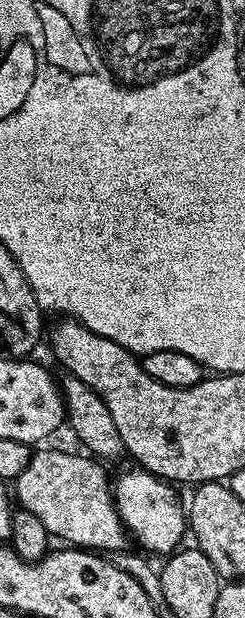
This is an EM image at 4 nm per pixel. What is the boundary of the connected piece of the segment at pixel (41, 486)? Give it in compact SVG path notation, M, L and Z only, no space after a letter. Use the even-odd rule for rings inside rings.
M41 449L37 453L36 450L16 479L16 504L31 511L56 540L57 537L61 540L58 542L90 551L124 550L127 530L113 502L106 466L92 456L77 453L64 453L61 449Z

